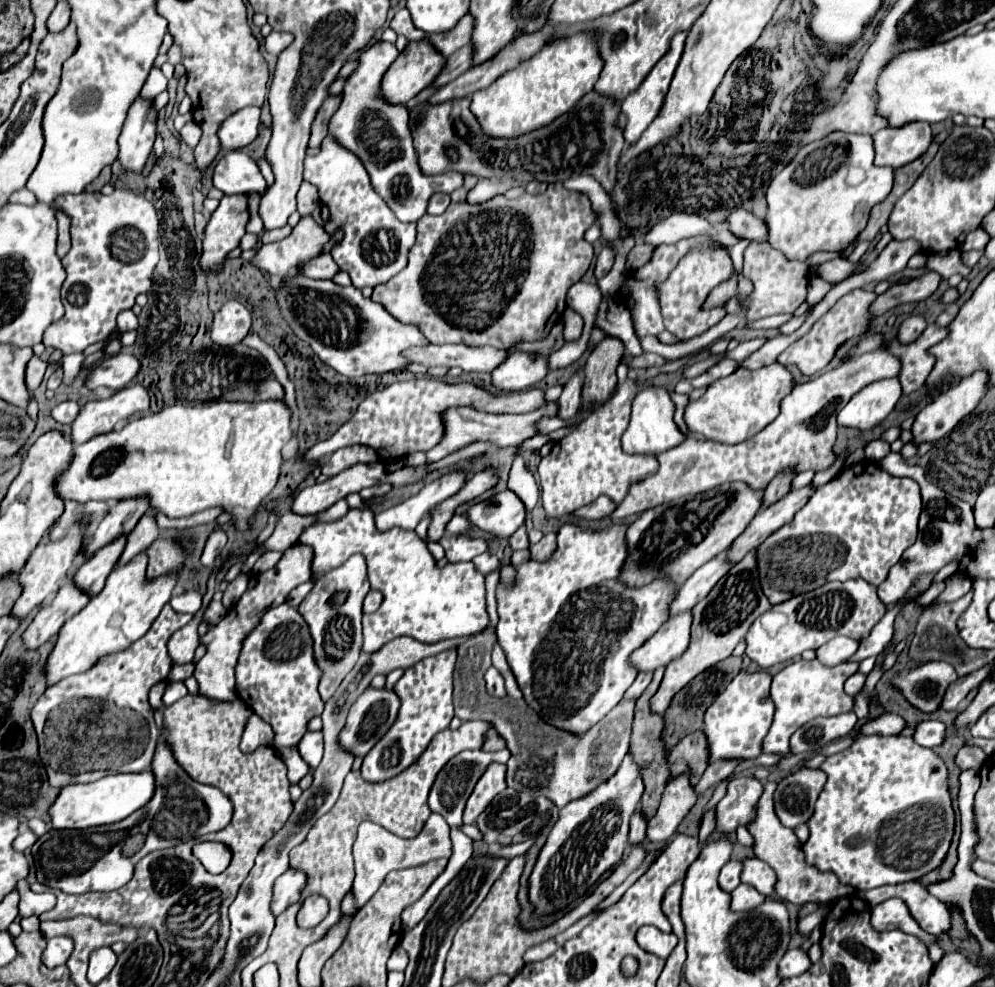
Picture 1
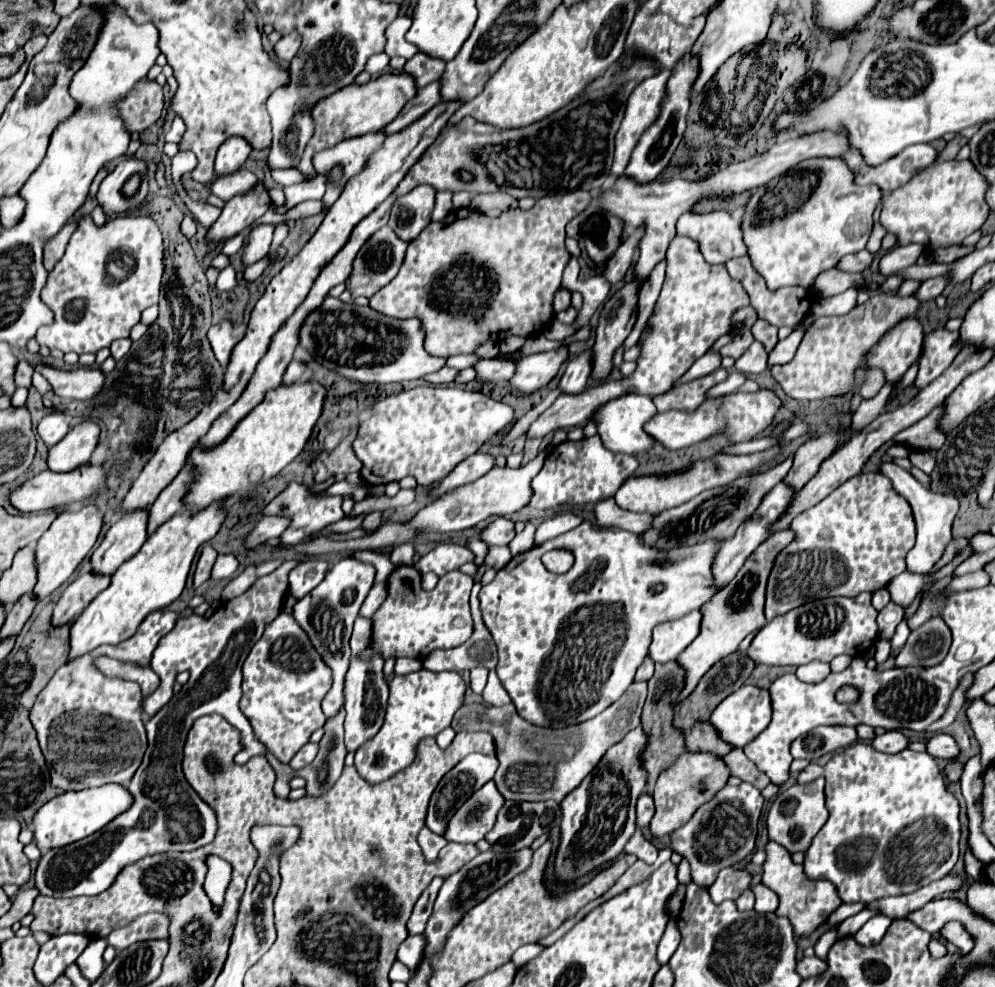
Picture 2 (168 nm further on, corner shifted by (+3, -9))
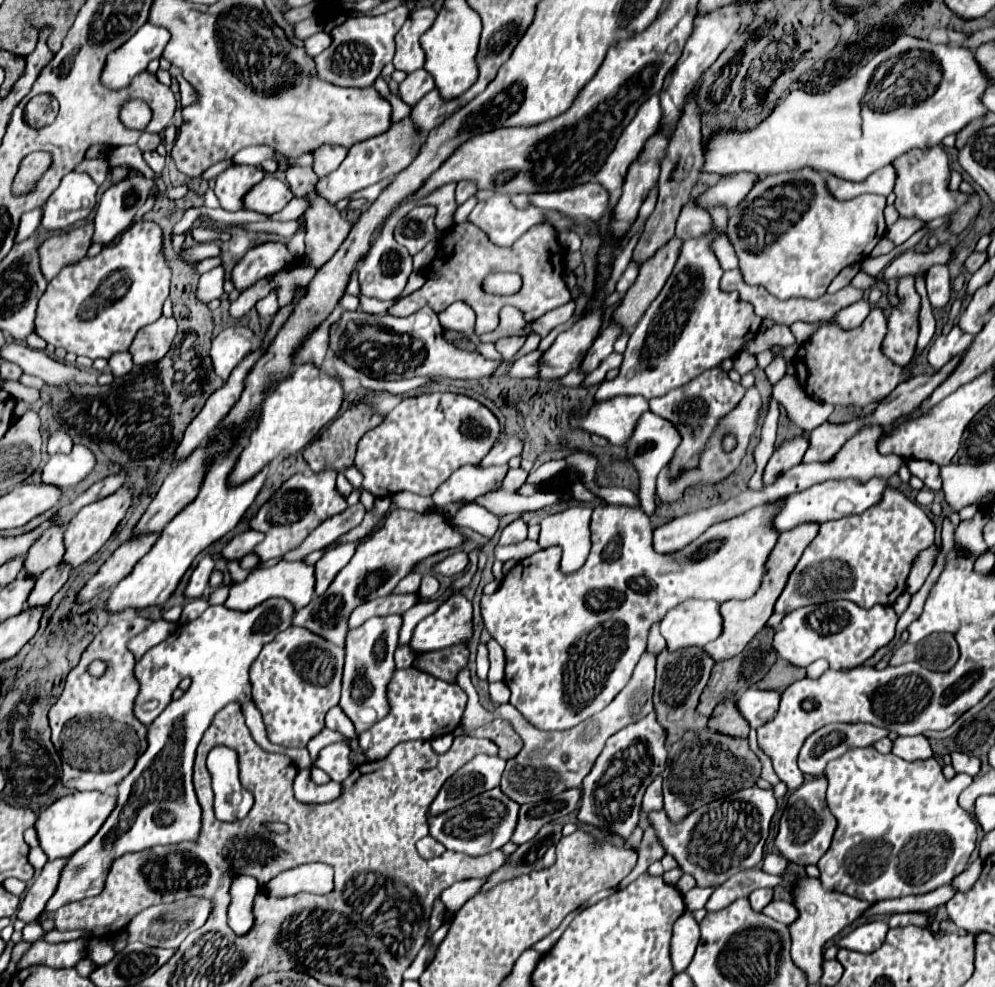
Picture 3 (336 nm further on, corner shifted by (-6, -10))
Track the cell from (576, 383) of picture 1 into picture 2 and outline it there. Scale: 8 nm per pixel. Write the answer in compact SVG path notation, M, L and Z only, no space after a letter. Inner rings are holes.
M590 350L582 352L570 360L570 364L566 366L566 370L560 378L560 384L558 384L562 394L580 394L586 390L588 376L590 376L590 364L592 364Z

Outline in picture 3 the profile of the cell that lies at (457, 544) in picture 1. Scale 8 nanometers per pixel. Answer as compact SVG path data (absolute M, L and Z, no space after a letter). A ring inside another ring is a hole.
M455 551L455 553L451 553L445 561L441 561L439 565L435 565L435 571L441 573L441 575L447 575L447 577L455 577L455 575L463 573L463 571L467 569L467 565L469 565L467 553Z

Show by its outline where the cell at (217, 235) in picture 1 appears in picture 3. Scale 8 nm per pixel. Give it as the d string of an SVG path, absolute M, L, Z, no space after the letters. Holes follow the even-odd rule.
M267 175L261 183L257 183L249 191L249 195L245 195L245 209L273 215L273 213L281 211L291 199L293 199L293 193L291 193L289 185Z

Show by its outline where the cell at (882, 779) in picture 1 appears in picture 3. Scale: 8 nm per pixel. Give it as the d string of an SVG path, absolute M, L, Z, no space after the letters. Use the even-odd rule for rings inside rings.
M867 747L847 751L843 757L829 761L825 777L829 781L827 805L837 817L837 831L829 851L817 863L823 887L877 903L903 895L929 893L965 871L977 841L975 821L957 803L959 793L971 783L967 775L945 779L941 765L933 757L909 763L893 753L881 755L875 747Z

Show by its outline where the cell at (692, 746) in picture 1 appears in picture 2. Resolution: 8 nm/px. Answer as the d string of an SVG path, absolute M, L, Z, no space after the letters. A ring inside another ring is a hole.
M704 722L704 724L696 724L686 734L686 750L688 752L710 752L722 758L724 754L732 750L732 746L720 742L720 736L716 734L716 730L712 730L712 724Z

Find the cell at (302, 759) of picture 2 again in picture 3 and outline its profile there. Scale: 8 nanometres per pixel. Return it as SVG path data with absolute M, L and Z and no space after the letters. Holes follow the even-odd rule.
M343 741L323 747L315 761L315 767L323 769L333 781L339 781L339 783L345 781L353 771L353 765L349 761L349 747Z

